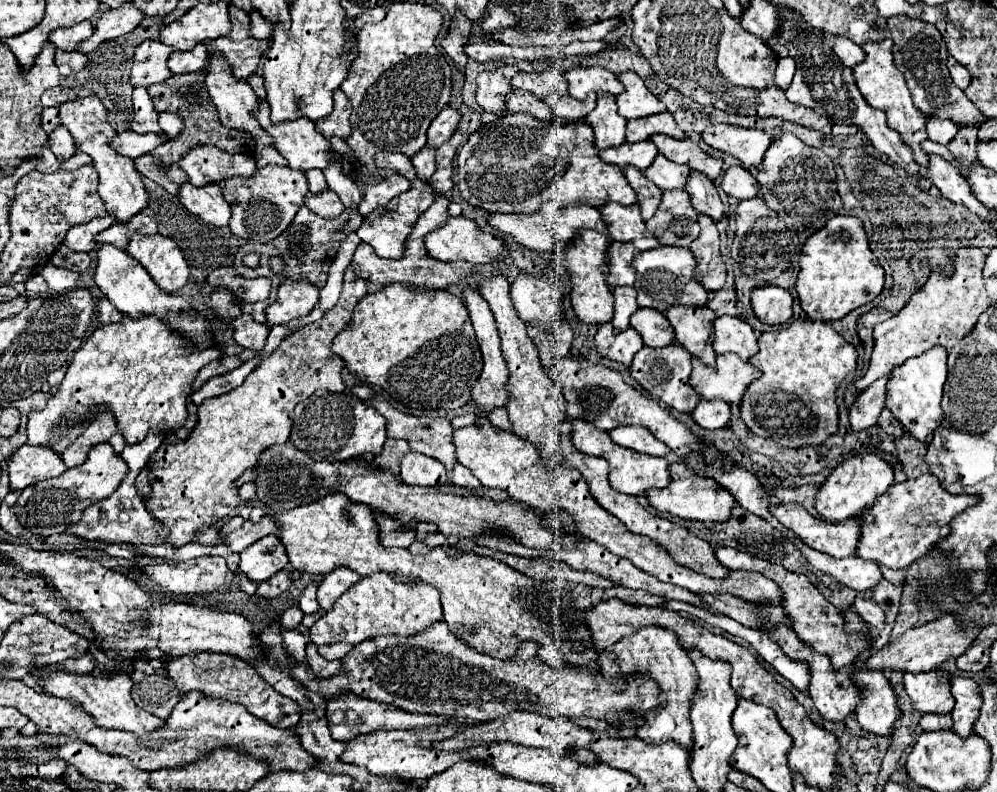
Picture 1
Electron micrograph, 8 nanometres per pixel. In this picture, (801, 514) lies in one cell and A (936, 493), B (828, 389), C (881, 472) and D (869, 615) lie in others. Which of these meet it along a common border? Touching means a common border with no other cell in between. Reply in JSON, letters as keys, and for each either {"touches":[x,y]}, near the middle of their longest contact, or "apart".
{"A":{"touches":[859,535]},"B":"apart","C":{"touches":[834,522]},"D":"apart"}

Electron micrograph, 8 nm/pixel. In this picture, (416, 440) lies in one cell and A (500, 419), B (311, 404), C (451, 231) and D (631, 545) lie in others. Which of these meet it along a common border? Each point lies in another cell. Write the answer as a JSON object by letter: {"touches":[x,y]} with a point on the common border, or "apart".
{"A":"apart","B":{"touches":[379,414]},"C":"apart","D":{"touches":[454,446]}}

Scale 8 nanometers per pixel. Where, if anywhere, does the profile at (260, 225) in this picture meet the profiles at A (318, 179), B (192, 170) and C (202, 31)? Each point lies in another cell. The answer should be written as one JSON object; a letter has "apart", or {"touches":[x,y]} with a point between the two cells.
{"A":{"touches":[307,181]},"B":{"touches":[238,175]},"C":"apart"}

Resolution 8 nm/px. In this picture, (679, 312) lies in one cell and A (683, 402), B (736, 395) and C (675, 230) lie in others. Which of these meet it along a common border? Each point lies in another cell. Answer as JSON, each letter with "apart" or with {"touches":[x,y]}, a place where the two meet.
{"A":{"touches":[685,349]},"B":{"touches":[706,364]},"C":"apart"}

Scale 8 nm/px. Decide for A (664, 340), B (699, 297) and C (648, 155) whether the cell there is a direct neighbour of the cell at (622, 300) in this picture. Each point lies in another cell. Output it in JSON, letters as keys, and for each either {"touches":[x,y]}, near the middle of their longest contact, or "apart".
{"A":{"touches":[631,317]},"B":{"touches":[636,296]},"C":"apart"}

